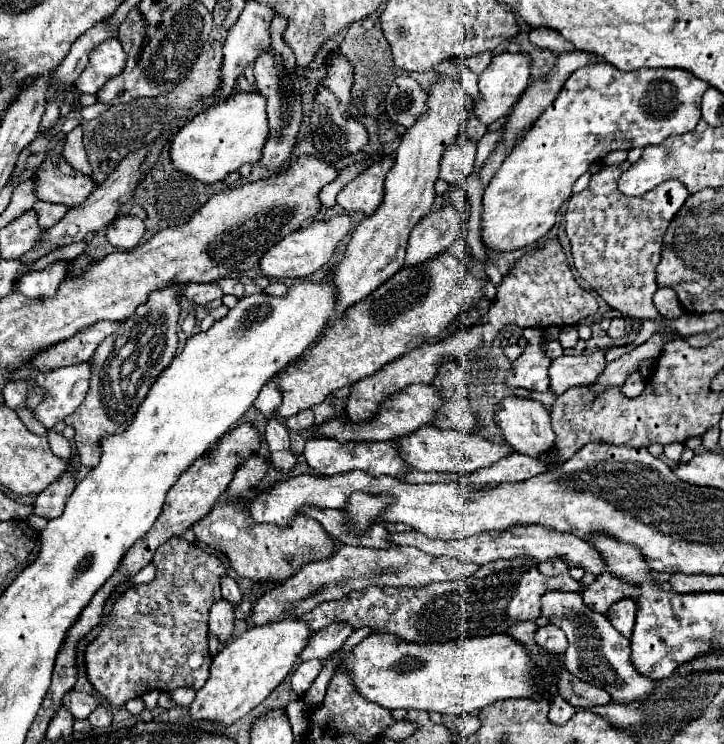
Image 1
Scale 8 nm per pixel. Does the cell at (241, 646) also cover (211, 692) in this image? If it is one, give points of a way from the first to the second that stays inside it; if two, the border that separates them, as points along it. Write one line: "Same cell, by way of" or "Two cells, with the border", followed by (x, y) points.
Same cell, by way of (220, 683)

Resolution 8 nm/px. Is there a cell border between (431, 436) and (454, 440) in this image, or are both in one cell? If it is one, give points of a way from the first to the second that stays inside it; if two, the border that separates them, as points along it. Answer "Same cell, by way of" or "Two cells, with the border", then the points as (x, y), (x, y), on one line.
Same cell, by way of (443, 441)

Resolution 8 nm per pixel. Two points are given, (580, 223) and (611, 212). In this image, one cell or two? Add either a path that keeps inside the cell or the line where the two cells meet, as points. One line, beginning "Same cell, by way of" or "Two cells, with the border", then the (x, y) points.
Same cell, by way of (589, 227), (604, 231)

